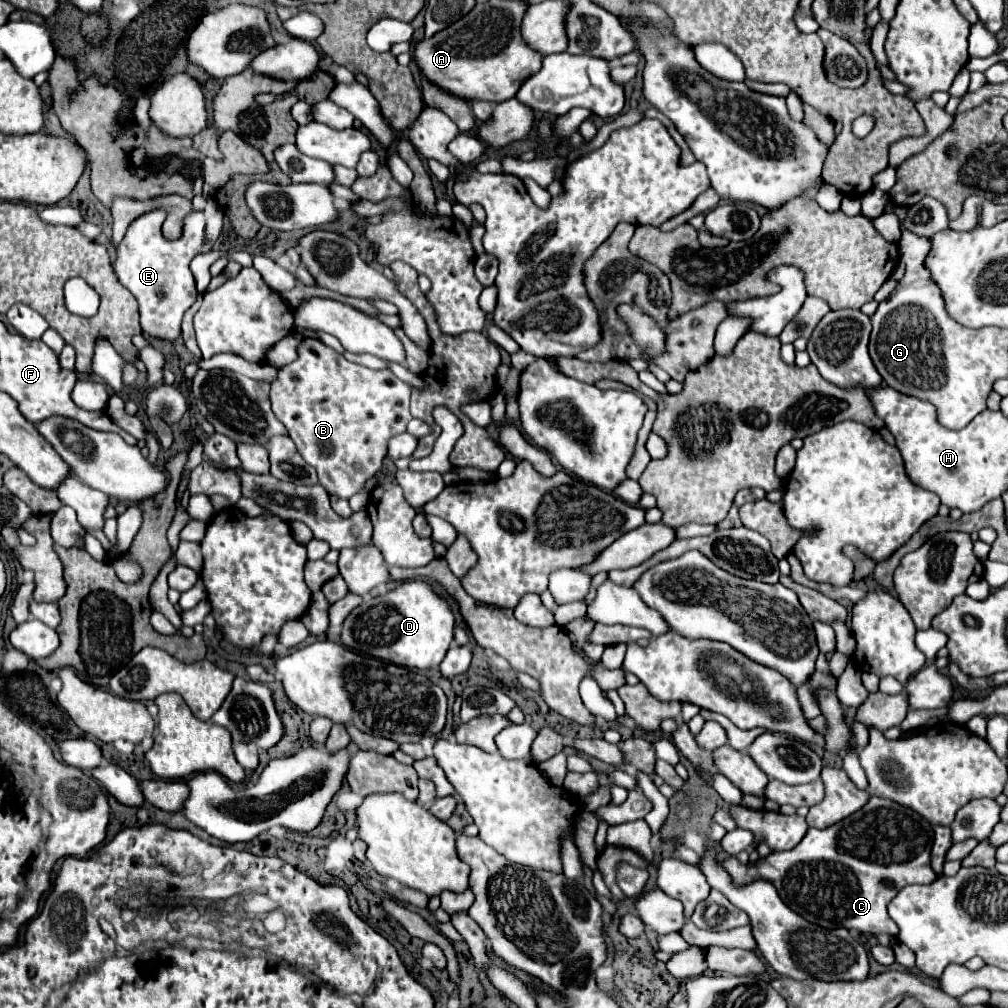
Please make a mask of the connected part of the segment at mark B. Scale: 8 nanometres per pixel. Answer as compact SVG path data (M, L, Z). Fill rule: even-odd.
M311 338L301 342L299 358L279 368L277 380L271 384L273 412L289 430L289 438L295 442L305 462L317 470L319 484L327 490L327 494L345 500L357 494L363 484L381 470L389 438L405 432L407 422L413 418L409 414L409 396L409 384L401 382L391 370L371 370L353 364L345 360L343 354Z

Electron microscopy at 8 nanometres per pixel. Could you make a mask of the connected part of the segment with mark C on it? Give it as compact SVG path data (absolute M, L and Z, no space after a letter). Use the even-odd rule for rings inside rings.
M871 796L869 802L851 814L849 818L819 830L809 828L805 838L793 850L771 852L767 858L759 858L757 862L741 864L737 858L729 858L723 862L727 872L737 882L751 882L755 878L765 878L773 884L787 884L787 896L793 896L793 910L807 918L813 924L823 928L849 928L861 934L897 934L895 922L889 920L885 906L891 902L897 890L909 884L929 884L935 882L937 874L931 868L931 844L933 830L931 824L911 808L905 808L893 800Z

